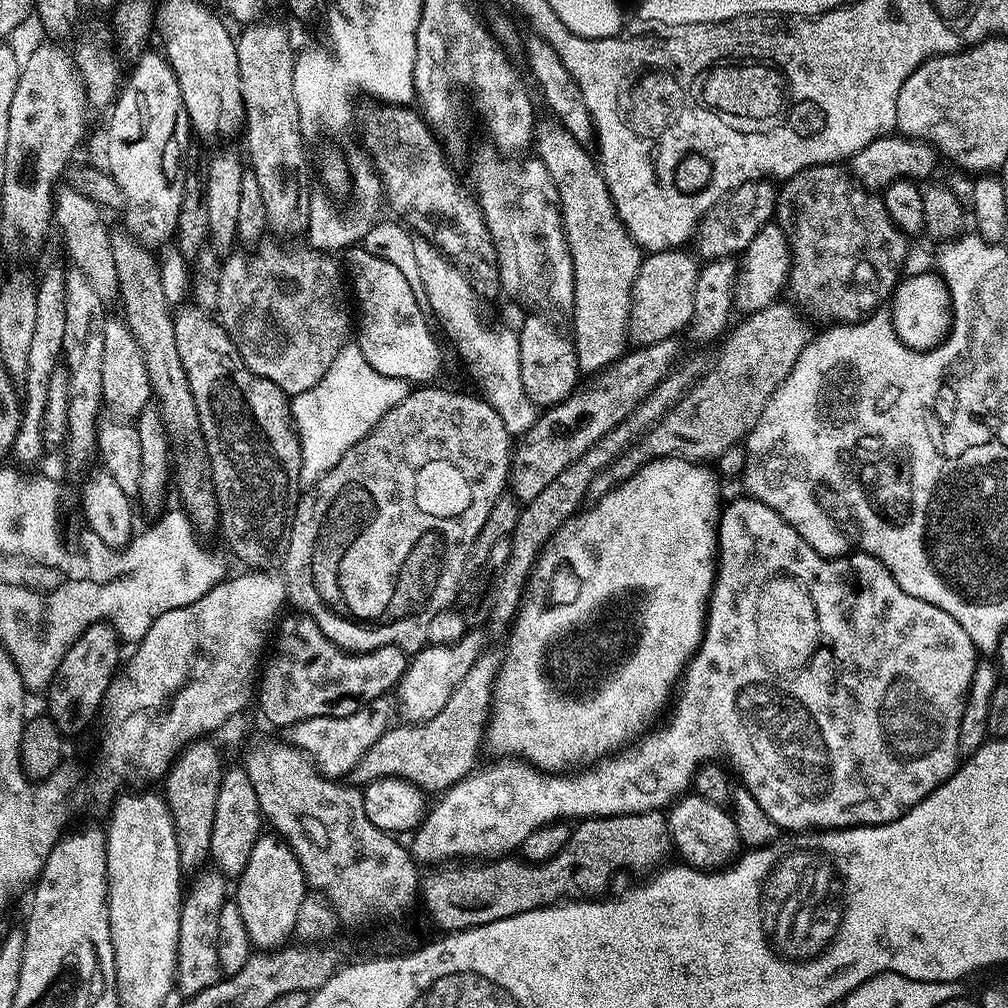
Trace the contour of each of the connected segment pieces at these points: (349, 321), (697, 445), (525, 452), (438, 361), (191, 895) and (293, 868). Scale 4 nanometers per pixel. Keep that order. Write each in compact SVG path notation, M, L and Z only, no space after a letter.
M272 238L265 239L263 242L255 245L255 247L249 251L252 252L249 256L243 256L239 250L236 250L221 263L215 311L218 313L220 324L227 330L229 338L234 342L234 346L242 358L242 362L246 362L246 366L249 370L262 378L266 378L270 382L274 382L274 386L278 386L289 397L293 397L302 394L306 390L310 390L326 374L330 362L340 353L341 348L349 343L350 336L348 336L348 331L350 331L351 328L353 331L354 316L353 313L352 316L348 313L348 304L350 308L350 292L346 287L345 273L342 271L341 265L337 263L337 261L337 265L332 261L335 259L333 259L329 253L319 252L318 249L311 246L303 246L304 248L287 248L287 246L284 245L287 243L277 242L275 239L272 239L272 241L271 239Z
M777 302L757 312L747 313L741 319L744 321L736 329L733 327L723 337L724 349L721 350L720 356L718 354L715 357L713 369L697 381L673 409L666 413L660 422L649 429L639 441L626 449L620 457L600 470L590 480L585 503L587 505L597 503L607 492L622 485L651 460L660 457L676 457L682 460L712 462L708 460L716 460L723 452L730 451L736 443L739 445L758 422L766 402L776 393L776 387L788 377L794 362L798 362L798 354L802 354L802 350L808 345L808 341L813 339L814 331L812 332L811 326L803 319L807 320L788 302Z
M675 339L659 340L625 351L611 367L593 375L590 384L576 389L562 403L545 409L513 451L508 486L515 499L525 504L536 498L562 470L631 414L659 386L660 380L673 370L678 360L676 355L680 352L676 343Z
M353 246L343 256L342 264L350 281L350 292L354 297L355 307L356 304L360 307L358 343L366 361L374 366L374 370L378 370L378 374L405 380L412 386L431 385L444 360L440 357L440 344L432 333L433 325L422 307L421 297L410 290L410 282L406 282L404 275L395 268L394 262L374 258L374 254L370 254L370 250L363 246Z
M204 866L195 873L192 885L187 885L182 896L180 906L180 921L178 922L178 950L176 951L176 983L174 985L181 997L187 998L214 986L217 980L221 979L222 973L218 966L218 914L222 910L224 901L229 899L229 881L211 866Z
M265 831L254 842L246 870L234 884L234 899L238 910L242 910L242 922L246 922L246 934L253 949L275 950L285 943L287 936L296 931L298 906L306 894L304 871L294 850L275 831Z

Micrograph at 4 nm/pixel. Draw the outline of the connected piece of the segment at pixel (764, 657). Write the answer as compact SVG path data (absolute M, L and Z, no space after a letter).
M751 498L743 499L733 504L725 503L720 513L720 525L716 528L716 580L712 584L712 597L708 599L704 634L684 669L682 681L675 693L671 705L672 721L661 728L653 727L635 742L613 751L612 755L595 761L591 766L567 774L546 772L519 758L496 758L491 761L493 764L485 768L477 767L463 780L445 789L439 797L441 800L433 808L431 805L420 827L415 829L410 851L421 865L436 866L457 858L496 858L501 853L511 853L519 849L520 843L531 832L544 824L568 818L564 816L625 816L635 812L667 809L673 801L692 788L692 775L697 768L716 758L716 755L732 760L733 770L740 775L739 783L748 788L750 794L754 794L758 806L762 806L764 813L782 830L861 828L871 824L885 824L909 812L915 804L922 802L922 798L926 798L938 785L945 784L956 773L962 760L958 750L958 726L962 722L962 710L978 659L978 649L970 642L970 634L966 634L966 630L962 630L962 626L958 626L958 622L954 622L946 610L938 610L938 606L930 606L930 602L922 602L914 598L914 594L906 594L906 590L894 582L890 570L886 570L878 558L859 550L835 558L820 556L800 537L798 530L794 530L794 526L770 510L770 506Z

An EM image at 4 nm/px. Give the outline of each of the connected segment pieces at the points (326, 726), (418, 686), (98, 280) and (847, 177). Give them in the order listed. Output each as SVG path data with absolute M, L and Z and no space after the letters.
M387 695L379 696L376 700L362 705L356 712L345 716L306 718L287 729L287 743L300 749L316 765L321 776L347 777L356 763L370 750L372 744L389 729L388 719L391 718L392 712L394 716L394 704L388 699Z
M475 630L465 632L457 644L428 644L409 659L408 668L394 689L399 715L401 712L407 723L422 723L442 710L449 701L450 694L454 693L454 688L462 682L462 678L465 678L470 668L474 666L475 660L481 656L486 636L483 631L480 632Z
M60 186L55 189L54 201L54 224L60 227L60 232L64 235L64 248L68 251L71 263L79 269L98 290L98 294L105 302L112 302L117 299L120 287L118 286L118 270L114 270L114 250L110 246L110 227L104 222L104 216L100 213L100 208L91 200L84 196L83 191L69 186Z
M819 164L813 168L804 168L798 174L787 177L779 185L776 193L776 212L774 222L782 230L782 234L786 234L786 242L788 249L792 252L792 268L788 271L788 283L786 285L786 296L789 301L801 313L809 314L813 312L816 316L828 320L824 322L835 322L837 324L854 324L858 320L863 320L865 316L877 311L881 307L880 304L889 299L890 293L895 289L898 281L901 279L902 271L900 267L904 264L904 255L908 252L908 244L905 233L899 232L894 226L892 219L886 214L886 206L883 199L877 193L868 191L861 184L856 183L852 178L851 171L847 167L840 164Z

